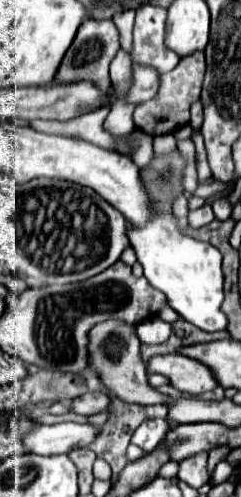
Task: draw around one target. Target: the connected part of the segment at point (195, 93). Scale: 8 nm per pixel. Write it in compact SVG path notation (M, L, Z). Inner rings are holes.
M196 51L192 55L186 55L180 59L180 63L166 75L160 75L160 87L158 93L146 101L140 103L134 111L134 125L138 131L148 135L166 135L172 133L190 121L190 105L200 97L202 79L204 79L204 51Z

